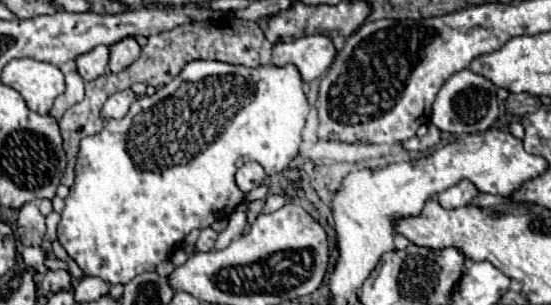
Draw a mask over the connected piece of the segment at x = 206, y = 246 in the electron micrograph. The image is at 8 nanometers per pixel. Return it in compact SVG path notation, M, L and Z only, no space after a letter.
M203 229L197 239L197 251L211 251L217 241L217 233L213 229Z

